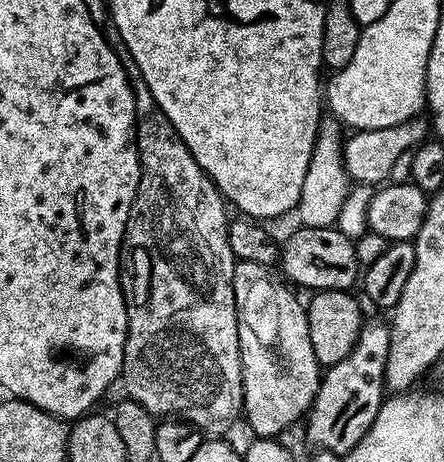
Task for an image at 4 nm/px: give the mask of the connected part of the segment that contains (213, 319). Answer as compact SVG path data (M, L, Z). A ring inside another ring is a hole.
M112 31L107 36L109 46L117 54L117 58L123 64L123 69L127 72L127 77L131 83L132 90L135 91L135 144L139 148L139 185L137 194L133 198L133 206L129 214L127 229L123 235L123 250L119 258L119 281L121 290L125 298L127 307L127 341L125 342L125 354L123 355L123 371L121 373L121 385L128 397L136 400L145 410L149 410L156 418L182 418L190 422L196 429L203 428L223 428L235 415L239 416L243 409L242 392L242 366L238 348L238 322L235 311L235 295L233 294L233 274L237 263L233 250L227 241L227 225L229 223L228 209L215 183L212 182L201 170L201 166L193 158L193 154L181 142L177 130L173 130L173 122L165 115L165 110L157 106L157 98L153 98L153 90L145 82L137 62L129 54L129 46L121 38L121 34Z

